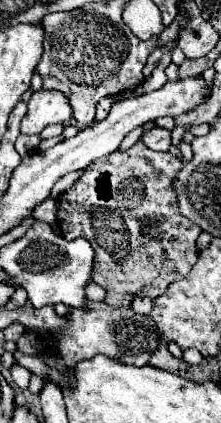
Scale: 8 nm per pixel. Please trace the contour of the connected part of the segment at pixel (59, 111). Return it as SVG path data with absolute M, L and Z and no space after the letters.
M55 89L35 91L29 99L29 111L21 121L21 133L41 133L49 123L67 123L73 117L69 109L69 99Z

